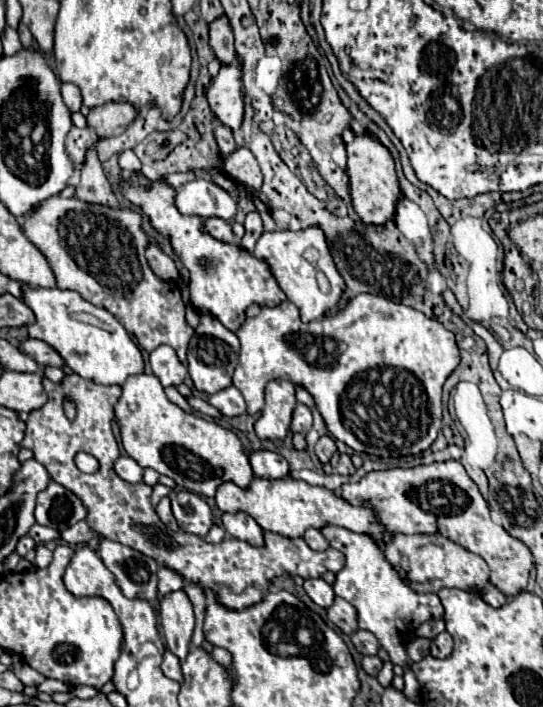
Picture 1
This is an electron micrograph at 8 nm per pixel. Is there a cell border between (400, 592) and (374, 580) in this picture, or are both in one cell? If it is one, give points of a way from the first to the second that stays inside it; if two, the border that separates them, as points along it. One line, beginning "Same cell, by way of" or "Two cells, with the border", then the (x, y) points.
Same cell, by way of (384, 589)

